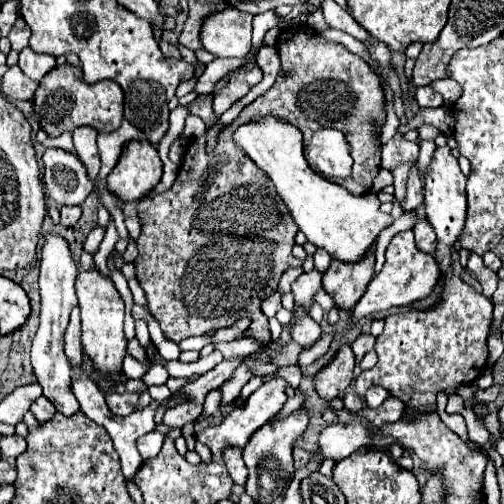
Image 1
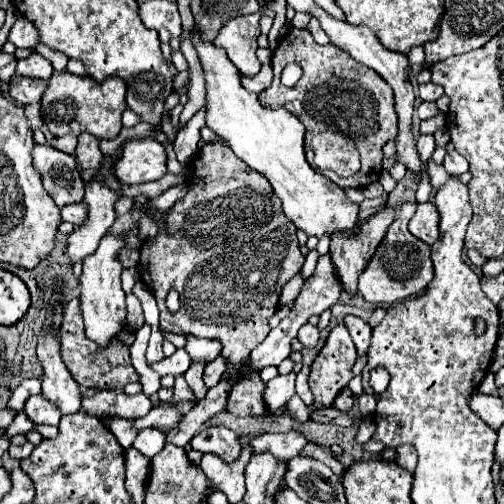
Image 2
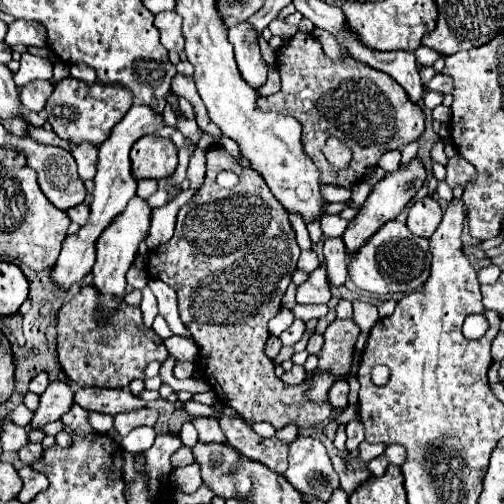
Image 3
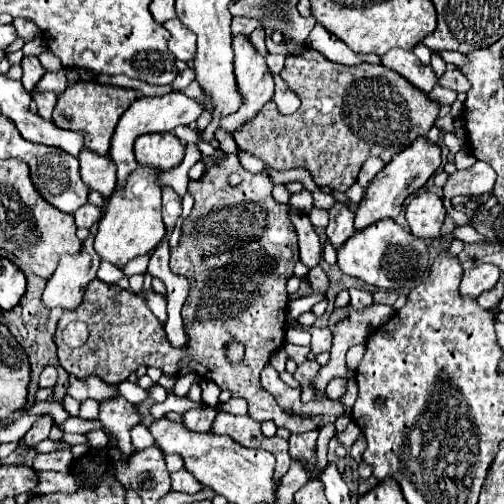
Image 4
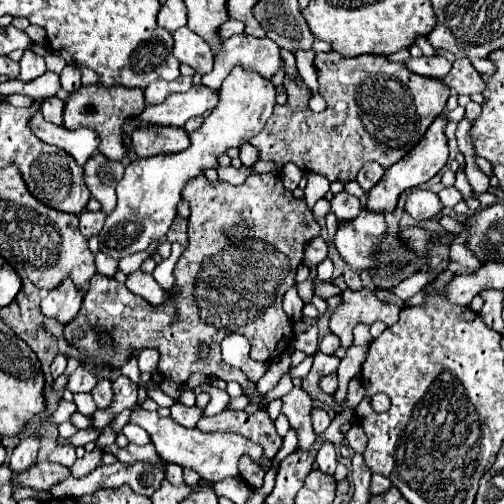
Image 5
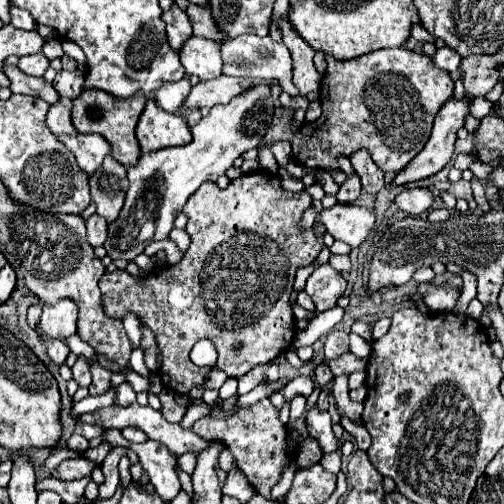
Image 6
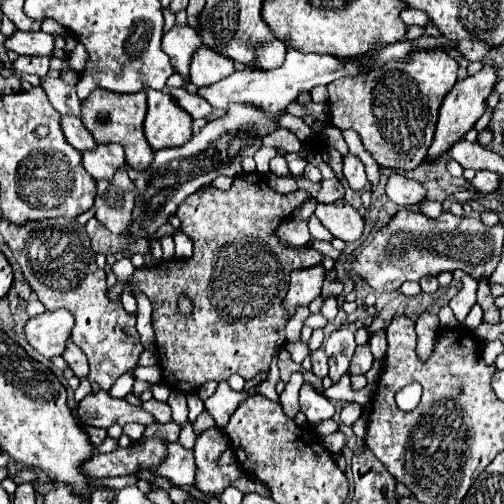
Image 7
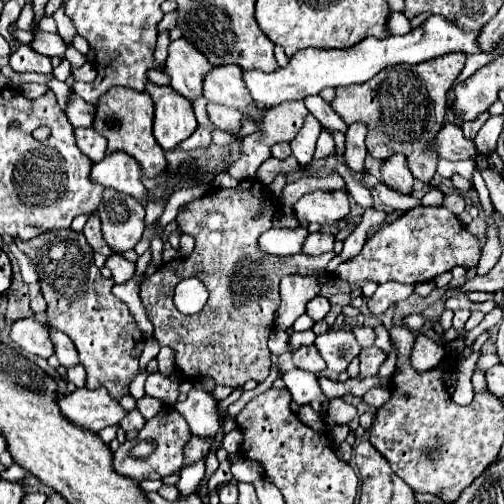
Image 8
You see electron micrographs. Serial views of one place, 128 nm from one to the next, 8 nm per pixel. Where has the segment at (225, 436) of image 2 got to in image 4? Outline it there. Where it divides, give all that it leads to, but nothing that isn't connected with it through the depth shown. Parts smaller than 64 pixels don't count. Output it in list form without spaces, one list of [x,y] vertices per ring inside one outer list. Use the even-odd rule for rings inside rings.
[[[196,408],[184,414],[184,424],[194,432],[210,432],[214,418],[216,418],[214,408]]]

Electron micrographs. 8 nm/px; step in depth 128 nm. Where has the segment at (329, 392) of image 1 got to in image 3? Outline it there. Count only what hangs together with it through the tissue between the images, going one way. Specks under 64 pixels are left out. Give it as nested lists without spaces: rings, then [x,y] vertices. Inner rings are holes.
[[[210,146],[206,150],[206,168],[204,186],[178,212],[172,240],[148,254],[148,276],[166,282],[178,292],[180,318],[192,332],[194,342],[206,354],[202,374],[220,402],[234,408],[248,422],[268,422],[276,430],[290,422],[298,424],[298,428],[312,428],[330,418],[330,404],[312,404],[304,396],[309,387],[307,380],[299,385],[284,386],[274,374],[274,364],[264,354],[264,344],[270,338],[266,324],[280,312],[280,300],[292,280],[300,256],[294,230],[288,222],[288,212],[276,204],[276,198],[268,192],[264,178],[252,168],[236,164],[236,160],[222,146]],[[222,170],[232,170],[238,174],[240,200],[236,200],[236,192],[224,190],[216,184],[216,176]],[[334,320],[324,332],[324,348],[318,352],[316,372],[328,372],[342,378],[350,372],[354,344],[360,328],[354,320]]]

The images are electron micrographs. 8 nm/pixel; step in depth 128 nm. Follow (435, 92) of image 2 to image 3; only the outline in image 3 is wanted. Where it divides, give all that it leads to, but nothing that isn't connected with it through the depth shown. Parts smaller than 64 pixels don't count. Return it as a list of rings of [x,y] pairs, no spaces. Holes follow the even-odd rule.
[[[436,74],[436,76],[426,84],[426,90],[450,94],[450,92],[452,92],[452,78],[446,76],[446,74]]]

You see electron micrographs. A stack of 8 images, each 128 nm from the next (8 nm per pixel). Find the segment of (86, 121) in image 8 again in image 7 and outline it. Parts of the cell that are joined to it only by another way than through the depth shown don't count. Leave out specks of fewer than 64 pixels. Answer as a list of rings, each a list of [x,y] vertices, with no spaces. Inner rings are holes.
[[[44,76],[44,78],[40,78],[40,88],[46,92],[54,110],[58,110],[60,114],[80,116],[80,104],[82,102],[78,100],[74,86],[68,86],[62,80],[54,80],[50,76]]]

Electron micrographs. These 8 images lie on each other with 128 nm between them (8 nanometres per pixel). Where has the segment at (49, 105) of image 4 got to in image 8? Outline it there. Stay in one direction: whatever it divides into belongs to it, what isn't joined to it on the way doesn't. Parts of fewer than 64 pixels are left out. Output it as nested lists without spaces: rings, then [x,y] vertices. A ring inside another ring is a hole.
[[[76,128],[74,130],[78,148],[92,160],[98,162],[106,156],[106,140],[94,128]]]

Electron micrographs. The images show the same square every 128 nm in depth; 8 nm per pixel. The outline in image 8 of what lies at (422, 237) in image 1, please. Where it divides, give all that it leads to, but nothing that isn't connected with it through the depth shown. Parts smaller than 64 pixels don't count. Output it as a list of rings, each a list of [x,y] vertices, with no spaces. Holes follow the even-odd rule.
[[[394,154],[392,158],[388,158],[384,162],[382,178],[384,178],[384,184],[390,190],[396,190],[396,192],[402,192],[402,194],[412,194],[414,176],[410,174],[406,158],[402,154]]]

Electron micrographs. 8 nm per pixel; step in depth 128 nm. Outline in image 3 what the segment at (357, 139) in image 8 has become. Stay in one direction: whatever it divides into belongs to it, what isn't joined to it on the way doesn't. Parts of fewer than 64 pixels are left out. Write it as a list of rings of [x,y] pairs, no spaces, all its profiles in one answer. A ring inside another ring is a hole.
[[[342,238],[324,240],[324,268],[330,286],[342,286],[348,276],[348,254]]]

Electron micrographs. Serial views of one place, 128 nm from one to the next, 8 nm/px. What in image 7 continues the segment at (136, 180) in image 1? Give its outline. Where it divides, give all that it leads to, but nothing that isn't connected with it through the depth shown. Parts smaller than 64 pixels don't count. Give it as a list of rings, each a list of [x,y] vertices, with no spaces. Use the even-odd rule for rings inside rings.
[[[146,90],[148,112],[144,118],[144,136],[154,150],[186,144],[192,138],[192,118],[172,102],[166,90]]]

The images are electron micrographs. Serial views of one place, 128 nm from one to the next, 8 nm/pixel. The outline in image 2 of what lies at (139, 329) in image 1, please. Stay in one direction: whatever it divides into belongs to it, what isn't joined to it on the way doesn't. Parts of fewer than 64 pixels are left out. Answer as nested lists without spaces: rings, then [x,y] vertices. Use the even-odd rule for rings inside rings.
[[[134,294],[126,296],[126,306],[128,306],[128,326],[132,326],[134,330],[144,326],[144,316],[142,316],[142,306],[140,300]]]

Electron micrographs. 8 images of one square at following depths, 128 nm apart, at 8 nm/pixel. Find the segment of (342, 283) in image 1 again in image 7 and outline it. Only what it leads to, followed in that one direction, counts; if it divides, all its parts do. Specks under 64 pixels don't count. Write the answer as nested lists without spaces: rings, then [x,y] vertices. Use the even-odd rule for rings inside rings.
[[[482,68],[478,74],[464,78],[462,82],[456,82],[454,88],[446,94],[444,104],[440,106],[440,116],[438,116],[438,124],[436,124],[436,134],[432,140],[432,146],[428,150],[428,162],[438,160],[438,154],[444,154],[456,140],[460,140],[472,126],[474,122],[484,114],[486,110],[486,98],[488,94],[494,90],[496,84],[496,68]]]

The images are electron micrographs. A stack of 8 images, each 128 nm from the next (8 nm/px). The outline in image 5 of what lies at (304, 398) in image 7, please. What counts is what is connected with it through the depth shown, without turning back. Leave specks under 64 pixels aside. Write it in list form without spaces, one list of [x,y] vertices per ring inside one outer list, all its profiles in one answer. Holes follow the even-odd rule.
[[[324,444],[324,446],[320,448],[320,452],[318,452],[316,462],[320,464],[320,472],[324,472],[324,474],[328,474],[328,476],[334,476],[334,470],[336,470],[336,464],[338,464],[334,444]]]

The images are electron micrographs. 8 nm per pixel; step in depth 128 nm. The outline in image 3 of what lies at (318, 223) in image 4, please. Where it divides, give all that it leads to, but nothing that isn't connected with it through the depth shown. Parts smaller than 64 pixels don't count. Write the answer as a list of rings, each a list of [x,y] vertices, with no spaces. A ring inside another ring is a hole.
[[[324,216],[320,220],[320,226],[322,226],[322,232],[324,232],[324,238],[336,238],[344,232],[346,228],[346,220],[342,216]]]

